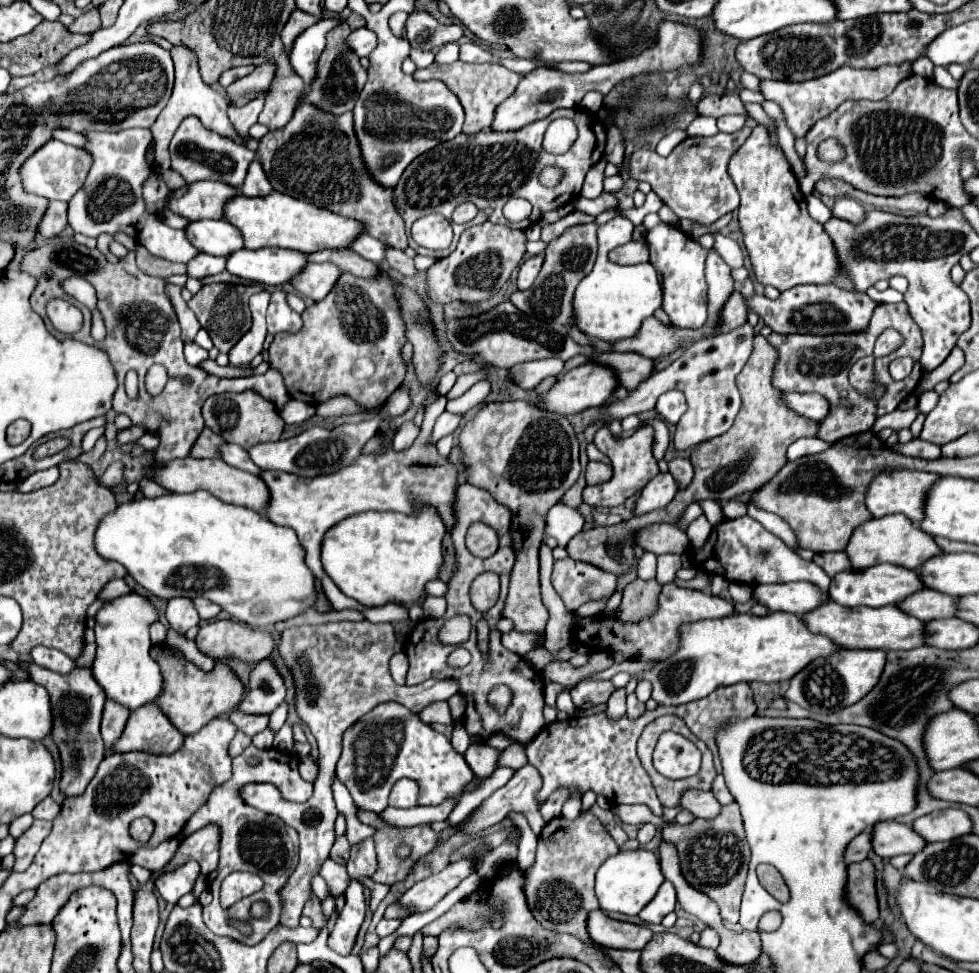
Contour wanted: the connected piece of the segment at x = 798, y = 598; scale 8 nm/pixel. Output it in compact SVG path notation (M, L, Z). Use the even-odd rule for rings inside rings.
M789 582L789 584L759 584L753 588L753 600L763 604L769 612L789 612L805 614L829 598L809 582Z

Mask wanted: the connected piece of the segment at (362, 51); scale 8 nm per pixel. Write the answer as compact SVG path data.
M359 28L349 34L347 44L349 48L353 48L353 52L357 52L359 58L365 58L367 54L373 52L373 46L377 46L377 36L367 28Z

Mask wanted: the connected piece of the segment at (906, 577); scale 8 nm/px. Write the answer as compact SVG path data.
M877 564L877 566L867 568L867 570L839 572L837 576L831 578L829 596L833 602L837 602L841 606L849 606L849 608L853 608L853 606L879 608L879 606L895 604L895 602L903 600L905 596L909 596L921 588L925 588L925 586L915 570L907 570L907 568L895 566L895 564Z

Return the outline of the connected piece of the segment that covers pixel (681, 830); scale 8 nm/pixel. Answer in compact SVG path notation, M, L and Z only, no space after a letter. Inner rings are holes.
M735 802L727 804L721 808L721 814L711 820L693 820L687 826L663 824L661 828L663 828L663 840L669 840L669 844L677 848L681 874L685 876L685 880L689 880L693 888L705 892L713 902L717 902L721 918L725 922L735 924L739 920L739 904L749 862L749 844L745 842L745 830L739 806Z

